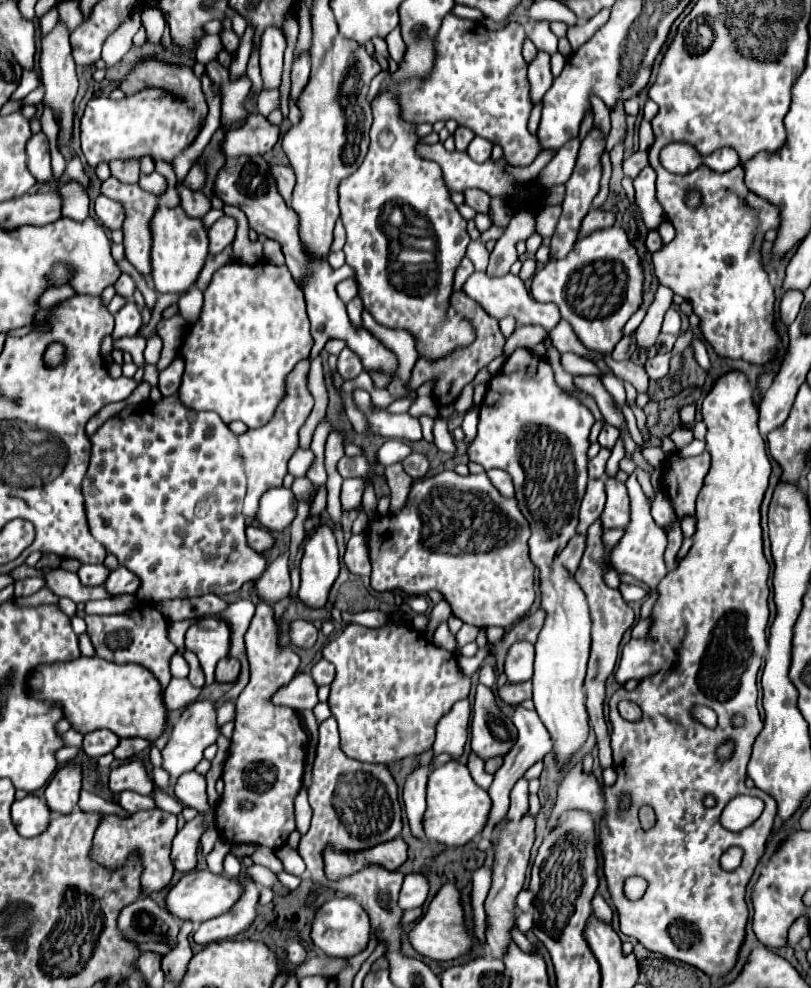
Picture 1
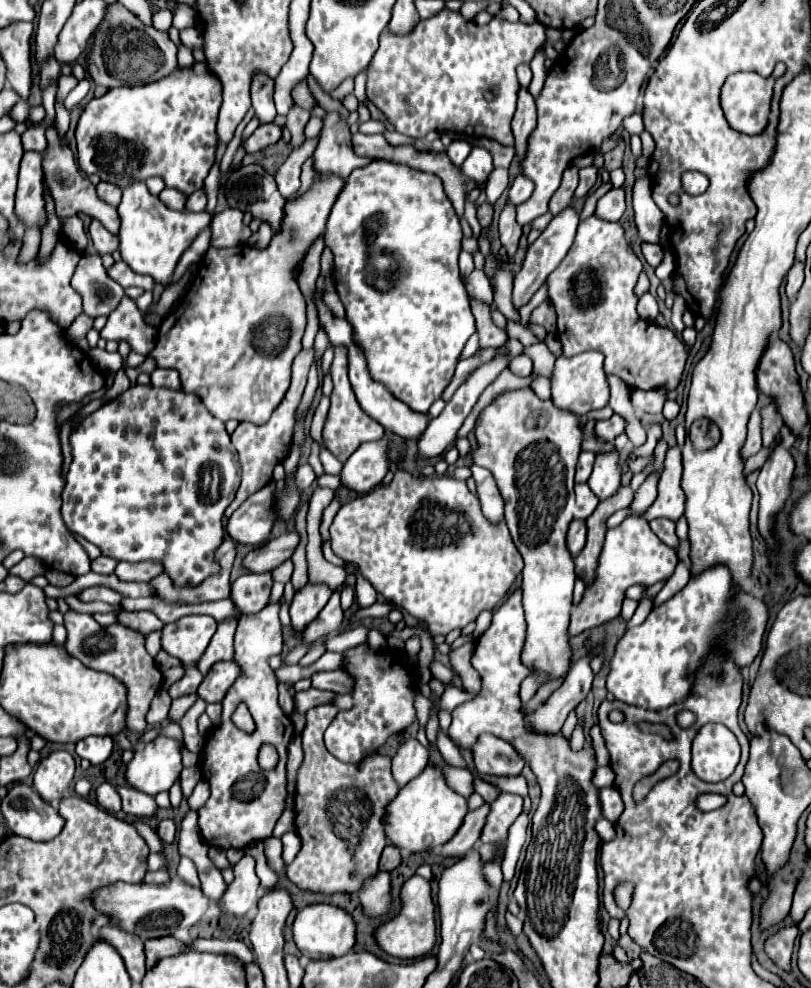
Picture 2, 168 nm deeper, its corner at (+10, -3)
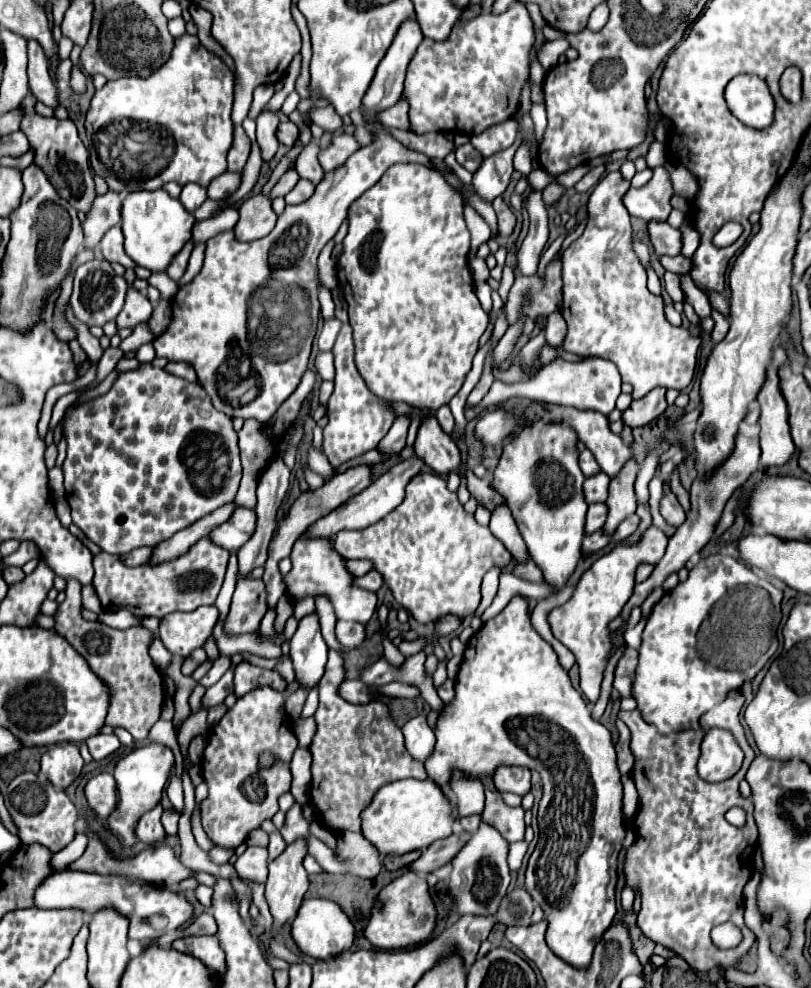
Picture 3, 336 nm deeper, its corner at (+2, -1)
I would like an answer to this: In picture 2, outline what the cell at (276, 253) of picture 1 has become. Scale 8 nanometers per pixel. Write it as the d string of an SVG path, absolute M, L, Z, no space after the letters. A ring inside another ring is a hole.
M262 224L262 226L258 228L258 232L252 234L250 246L254 246L254 248L266 248L270 240L272 240L272 228L270 228L268 224Z

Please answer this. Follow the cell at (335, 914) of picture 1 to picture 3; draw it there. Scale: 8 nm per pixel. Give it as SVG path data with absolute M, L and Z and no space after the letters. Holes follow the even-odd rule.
M310 898L310 900L302 902L302 906L292 922L290 934L292 934L294 942L298 944L298 948L302 950L302 954L318 958L318 960L342 954L354 942L354 926L348 920L348 916L340 910L340 906L336 906L336 902L324 900L324 898Z

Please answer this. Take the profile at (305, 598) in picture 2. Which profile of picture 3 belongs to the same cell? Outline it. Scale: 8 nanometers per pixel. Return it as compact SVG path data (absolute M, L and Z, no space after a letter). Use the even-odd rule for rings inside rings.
M316 614L300 620L298 630L290 640L290 658L296 672L296 682L306 690L316 688L328 658L328 646L320 634Z

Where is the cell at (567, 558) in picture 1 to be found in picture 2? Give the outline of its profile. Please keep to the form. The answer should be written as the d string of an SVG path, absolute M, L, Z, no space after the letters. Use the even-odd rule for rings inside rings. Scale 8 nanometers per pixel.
M574 520L570 524L566 544L568 544L568 550L570 550L572 558L576 558L580 554L580 550L584 548L584 544L586 544L586 524L582 520Z

